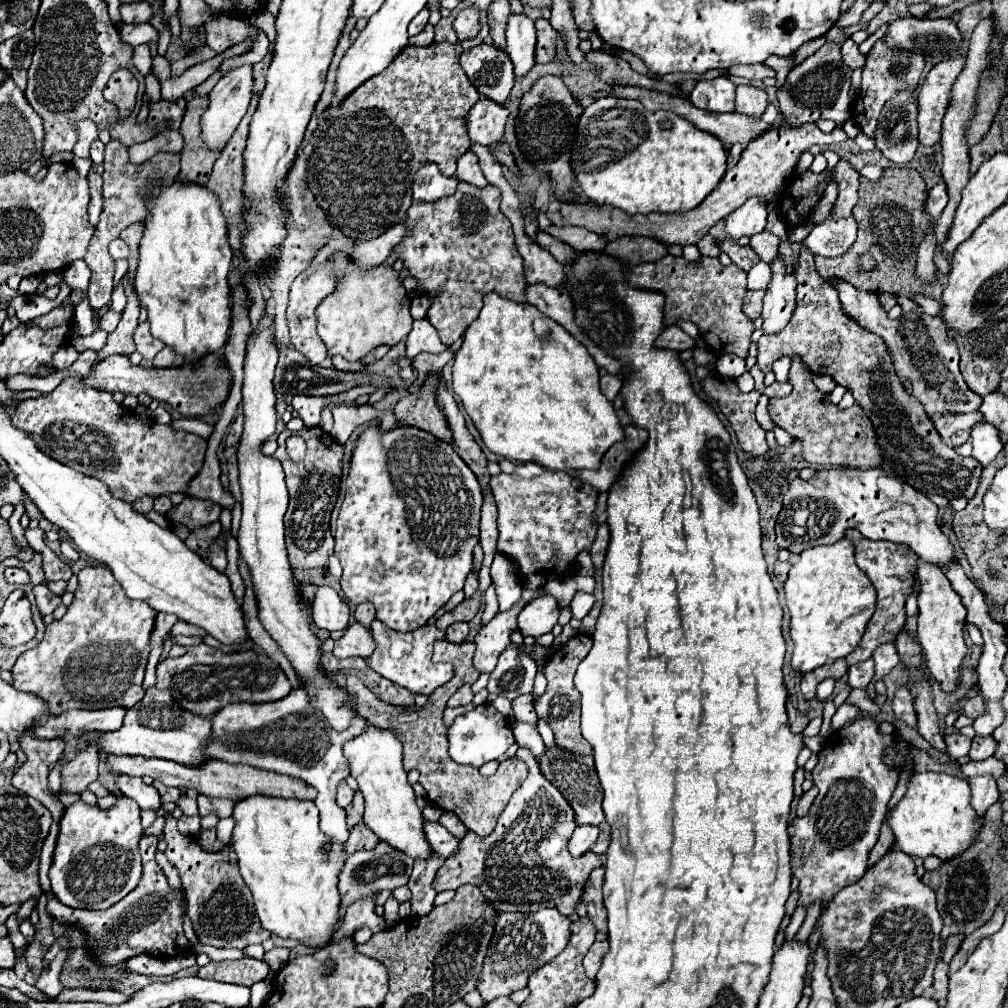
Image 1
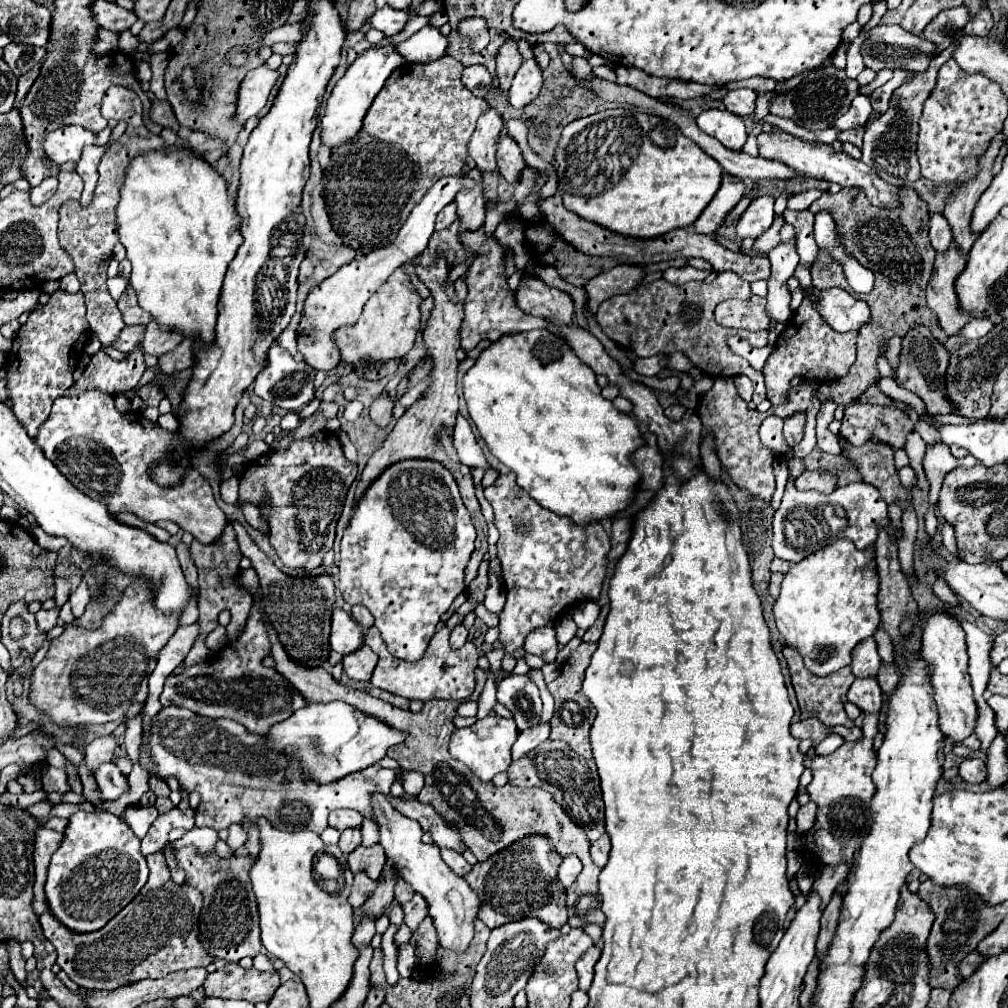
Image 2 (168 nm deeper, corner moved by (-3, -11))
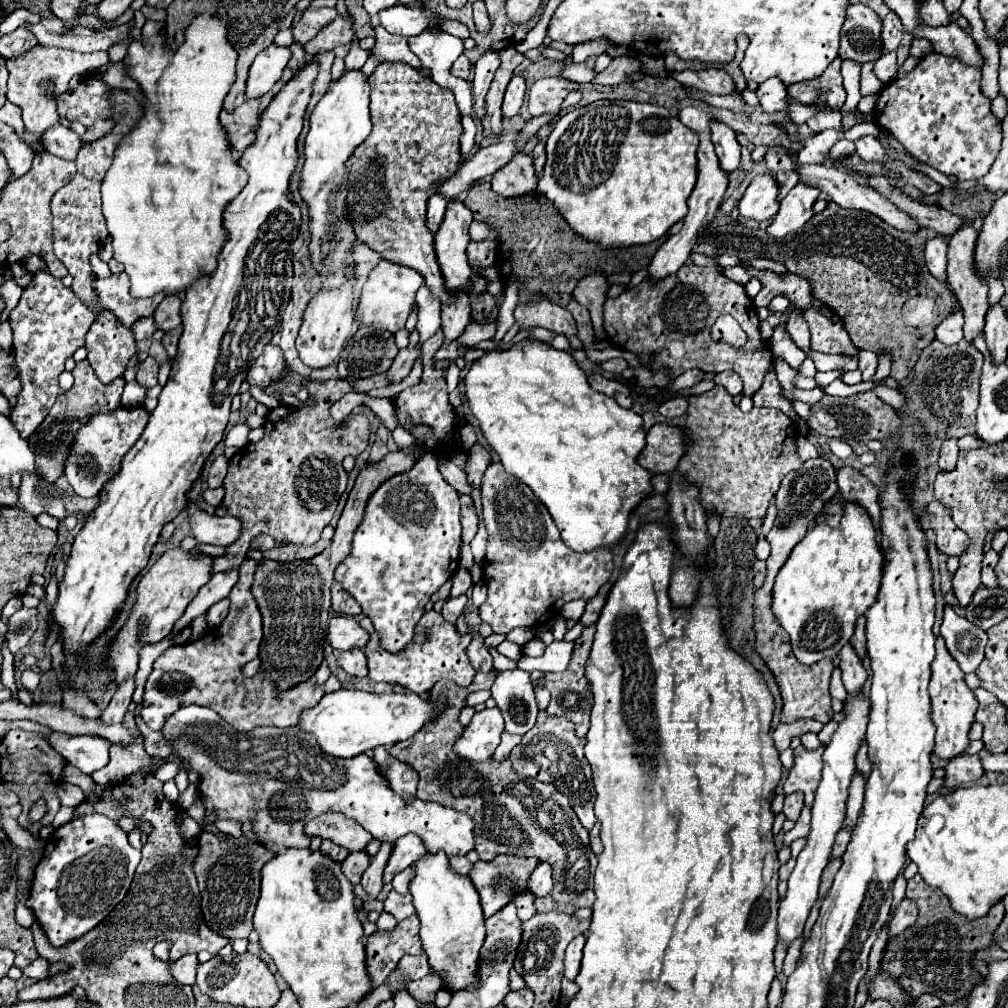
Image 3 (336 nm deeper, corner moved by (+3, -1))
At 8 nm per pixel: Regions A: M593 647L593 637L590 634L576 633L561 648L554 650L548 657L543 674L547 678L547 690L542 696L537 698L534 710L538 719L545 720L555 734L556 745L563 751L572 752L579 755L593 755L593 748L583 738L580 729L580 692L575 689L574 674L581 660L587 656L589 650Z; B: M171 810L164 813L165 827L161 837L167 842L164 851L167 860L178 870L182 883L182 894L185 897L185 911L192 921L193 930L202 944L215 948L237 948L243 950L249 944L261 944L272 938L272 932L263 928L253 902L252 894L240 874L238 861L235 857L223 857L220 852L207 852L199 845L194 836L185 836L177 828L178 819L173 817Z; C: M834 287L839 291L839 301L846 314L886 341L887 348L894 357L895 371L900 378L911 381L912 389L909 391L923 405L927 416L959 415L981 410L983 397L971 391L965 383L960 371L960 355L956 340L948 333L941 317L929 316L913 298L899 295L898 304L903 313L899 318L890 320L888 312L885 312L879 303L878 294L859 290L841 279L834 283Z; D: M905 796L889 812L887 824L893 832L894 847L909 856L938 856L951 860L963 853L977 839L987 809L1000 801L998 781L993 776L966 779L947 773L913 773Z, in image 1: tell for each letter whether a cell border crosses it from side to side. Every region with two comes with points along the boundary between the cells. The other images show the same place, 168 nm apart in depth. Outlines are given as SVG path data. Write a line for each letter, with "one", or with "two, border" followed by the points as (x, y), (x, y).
A: one
B: one
C: one
D: two, border (968, 779), (970, 805), (974, 812), (982, 819)

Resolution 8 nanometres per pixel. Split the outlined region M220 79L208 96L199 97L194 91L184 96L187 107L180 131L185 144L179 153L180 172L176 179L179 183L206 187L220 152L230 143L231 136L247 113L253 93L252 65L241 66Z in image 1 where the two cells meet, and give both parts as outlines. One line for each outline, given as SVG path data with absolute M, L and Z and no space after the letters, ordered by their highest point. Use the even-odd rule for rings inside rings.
M244 65L220 78L208 94L207 109L200 117L200 139L208 151L220 153L230 143L231 136L247 113L253 93L252 65Z
M190 91L184 98L187 107L180 131L185 144L179 153L180 172L176 181L206 187L213 166L220 156L220 153L208 151L200 139L200 117L207 109L208 96L199 97Z

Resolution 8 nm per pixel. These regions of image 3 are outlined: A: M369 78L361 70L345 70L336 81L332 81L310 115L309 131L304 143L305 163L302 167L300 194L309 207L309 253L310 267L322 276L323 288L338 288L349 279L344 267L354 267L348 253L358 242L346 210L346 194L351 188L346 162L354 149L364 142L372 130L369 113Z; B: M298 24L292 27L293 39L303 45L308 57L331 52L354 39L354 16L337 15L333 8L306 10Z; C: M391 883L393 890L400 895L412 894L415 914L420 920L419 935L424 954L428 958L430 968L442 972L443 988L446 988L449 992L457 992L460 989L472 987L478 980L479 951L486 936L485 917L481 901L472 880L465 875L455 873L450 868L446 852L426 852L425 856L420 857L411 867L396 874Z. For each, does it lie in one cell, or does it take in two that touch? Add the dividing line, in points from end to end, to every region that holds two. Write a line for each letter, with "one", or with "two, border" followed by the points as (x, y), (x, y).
A: one
B: two, border (337, 15), (319, 30), (303, 45)
C: two, border (411, 867), (413, 868), (413, 877), (408, 883), (409, 892)

